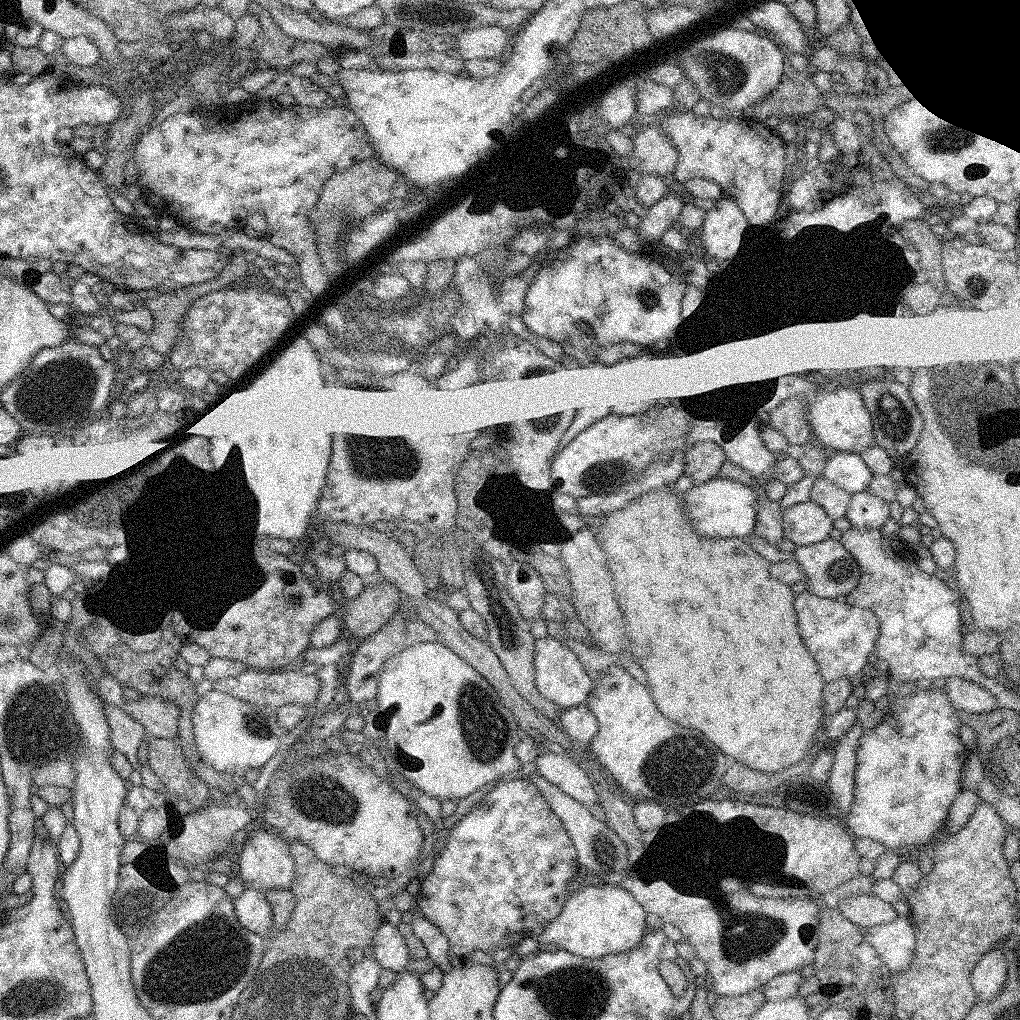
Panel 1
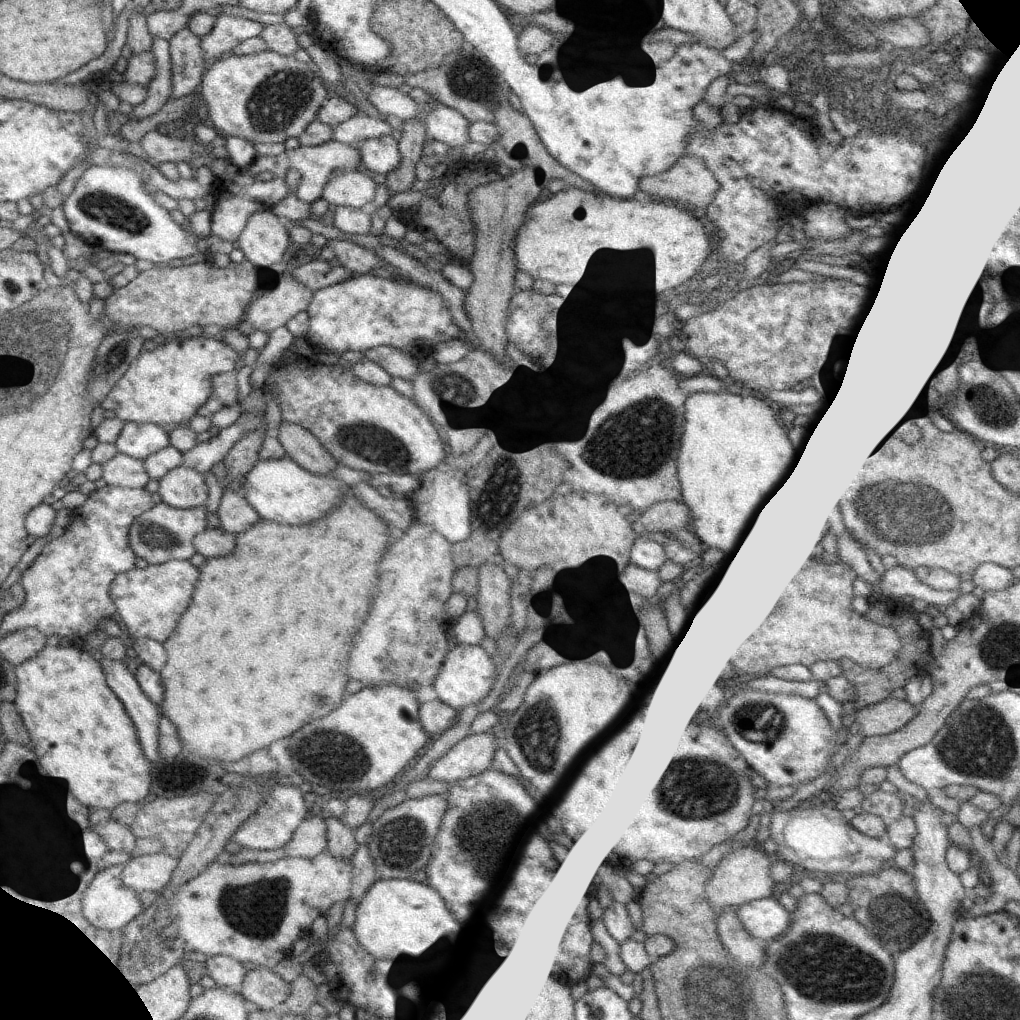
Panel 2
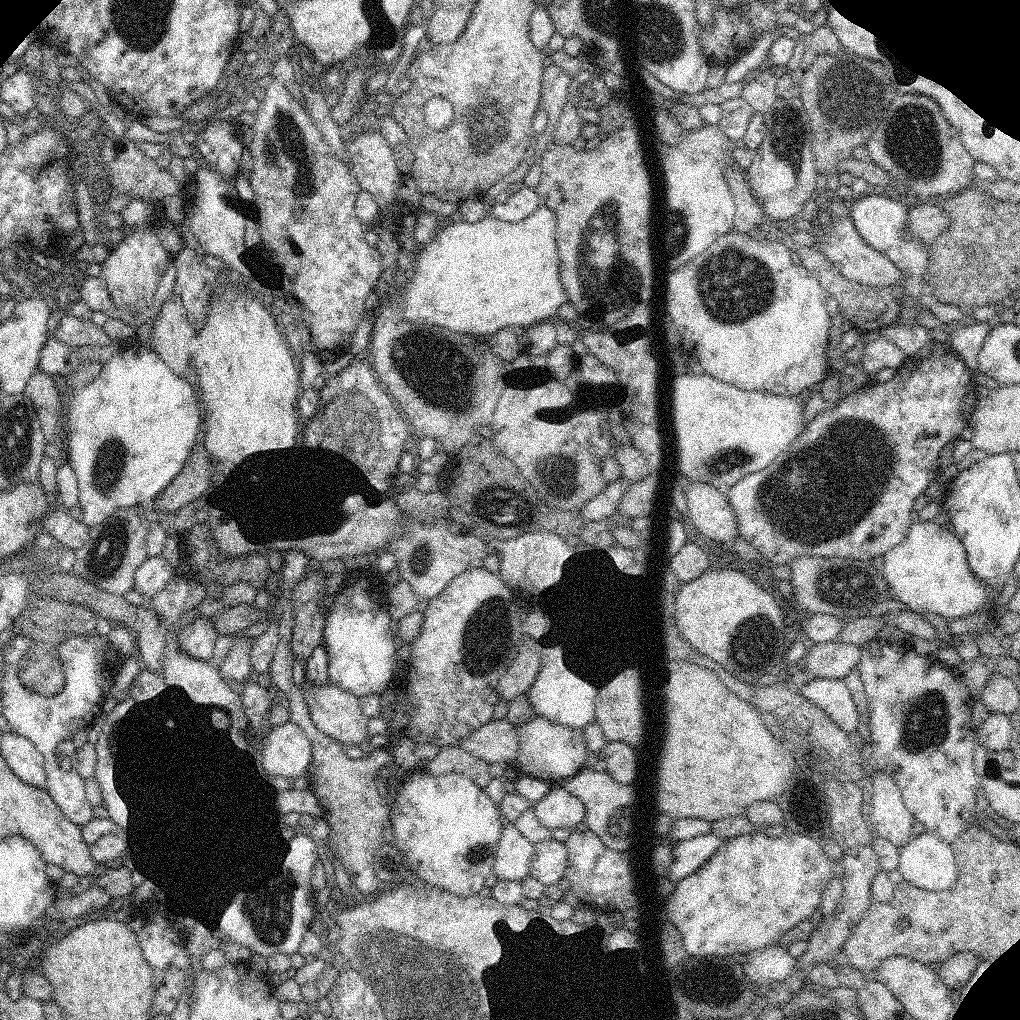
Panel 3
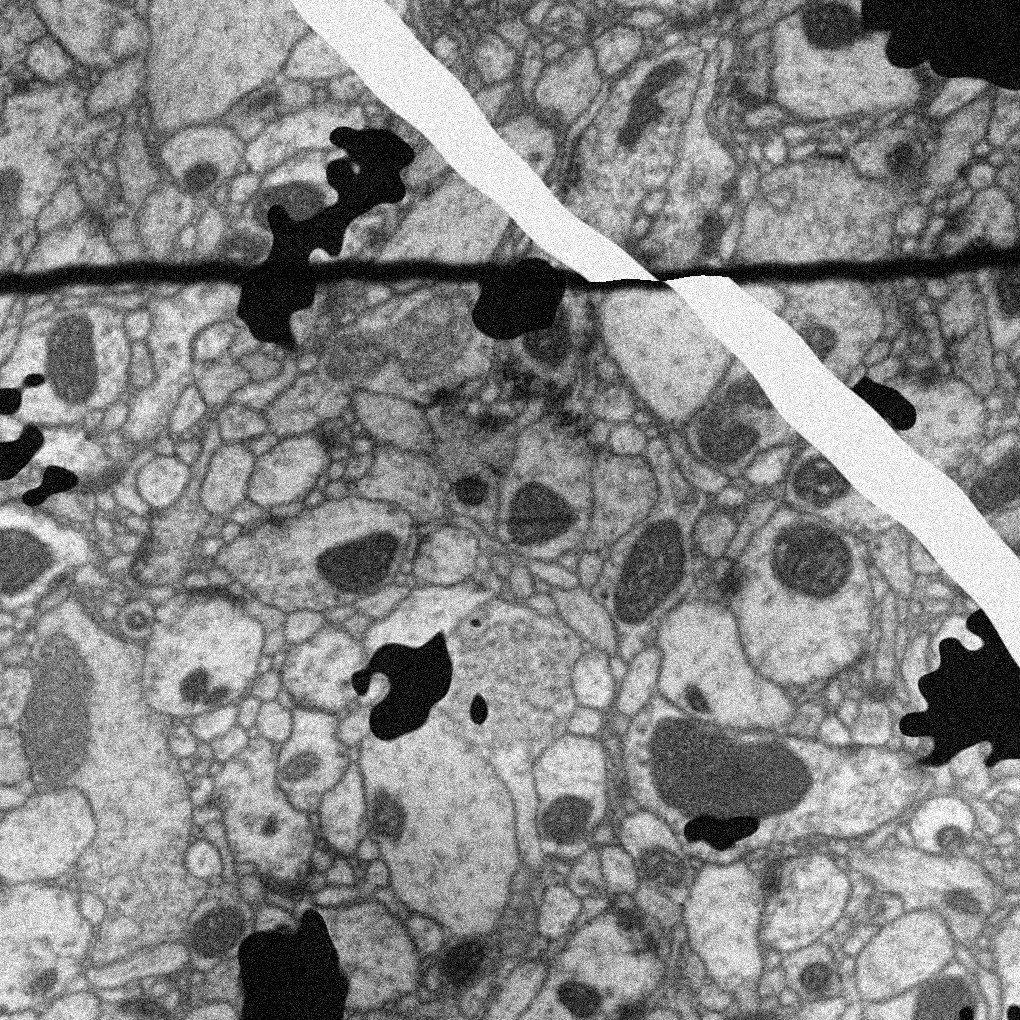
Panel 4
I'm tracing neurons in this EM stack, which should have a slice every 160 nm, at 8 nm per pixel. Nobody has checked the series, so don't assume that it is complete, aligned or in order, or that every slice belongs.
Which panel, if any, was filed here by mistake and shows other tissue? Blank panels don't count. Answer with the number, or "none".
none

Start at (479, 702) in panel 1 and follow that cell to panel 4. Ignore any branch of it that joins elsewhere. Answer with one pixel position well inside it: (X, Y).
(703, 672)

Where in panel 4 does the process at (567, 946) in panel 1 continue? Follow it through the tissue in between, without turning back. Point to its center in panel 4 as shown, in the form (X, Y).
(725, 905)

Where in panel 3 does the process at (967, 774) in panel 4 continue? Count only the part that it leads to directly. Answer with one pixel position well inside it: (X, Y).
(853, 259)

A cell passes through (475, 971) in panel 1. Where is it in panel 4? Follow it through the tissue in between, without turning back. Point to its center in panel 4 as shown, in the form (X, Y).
(955, 887)

